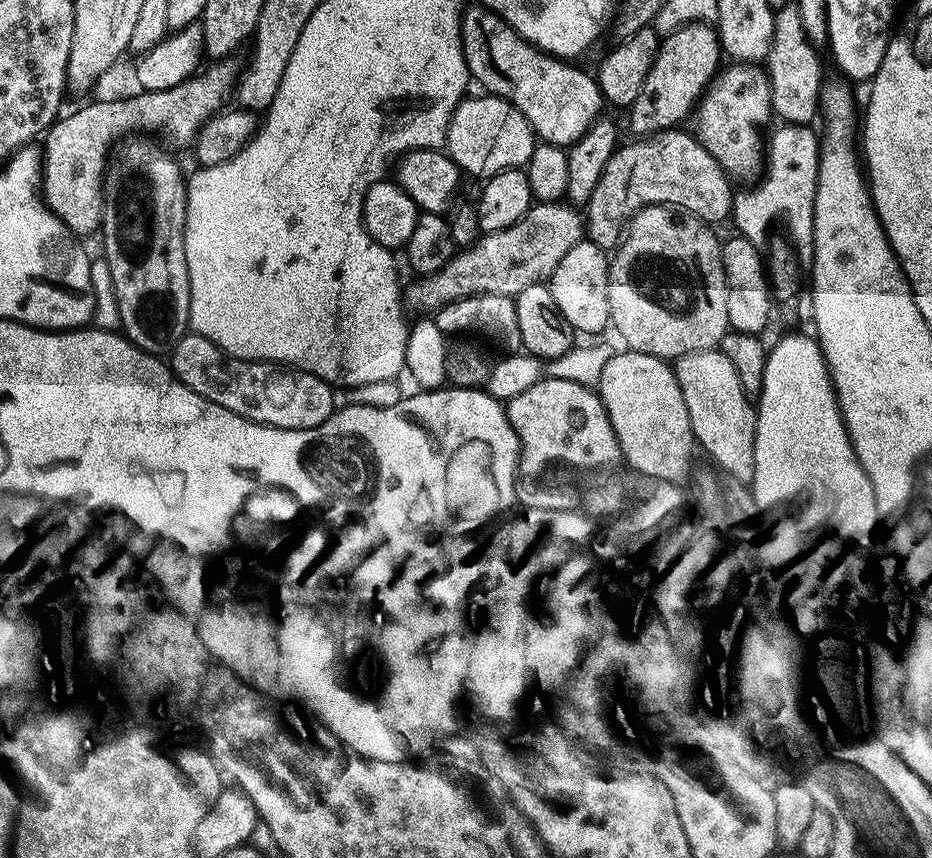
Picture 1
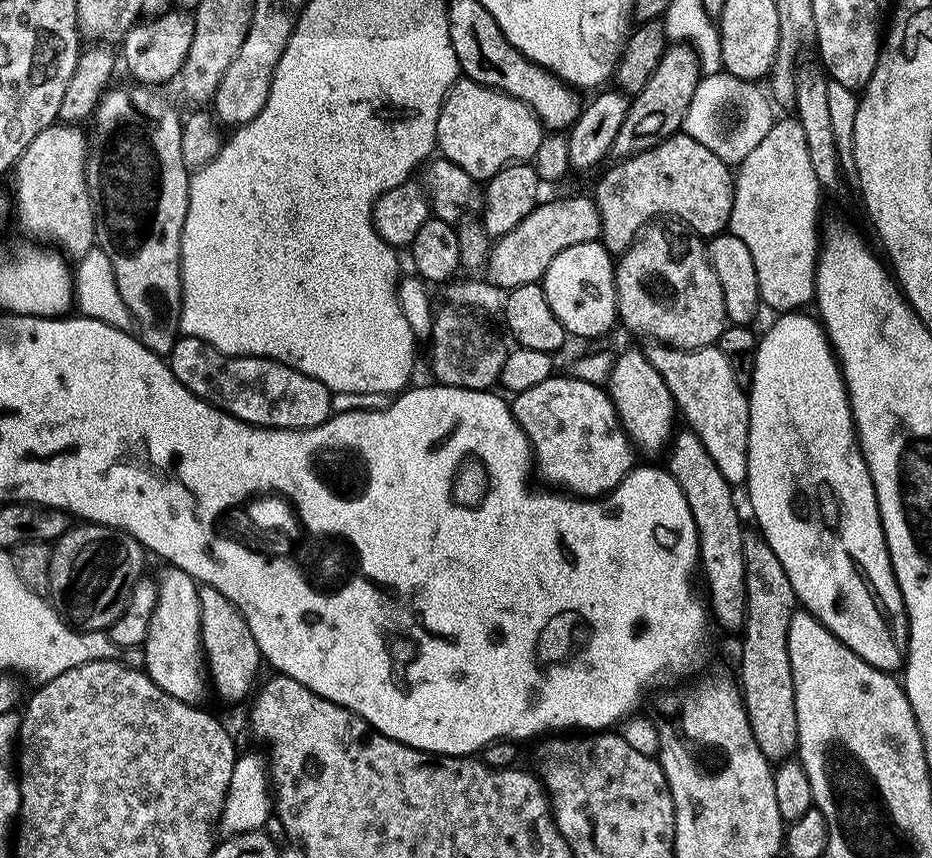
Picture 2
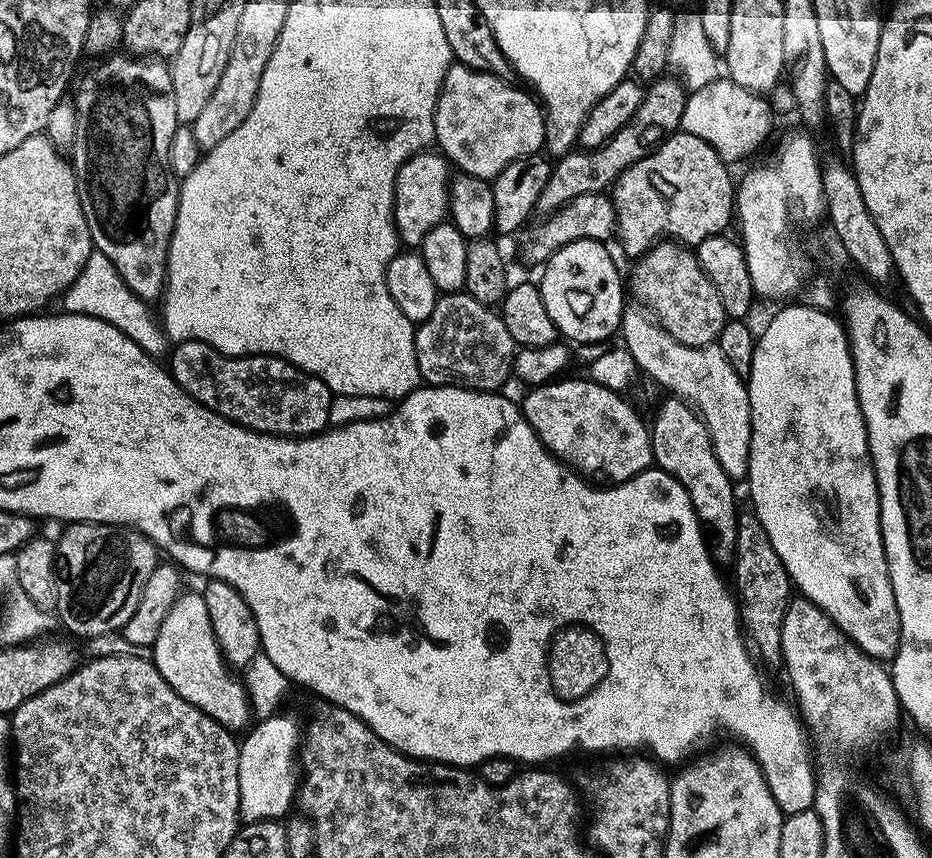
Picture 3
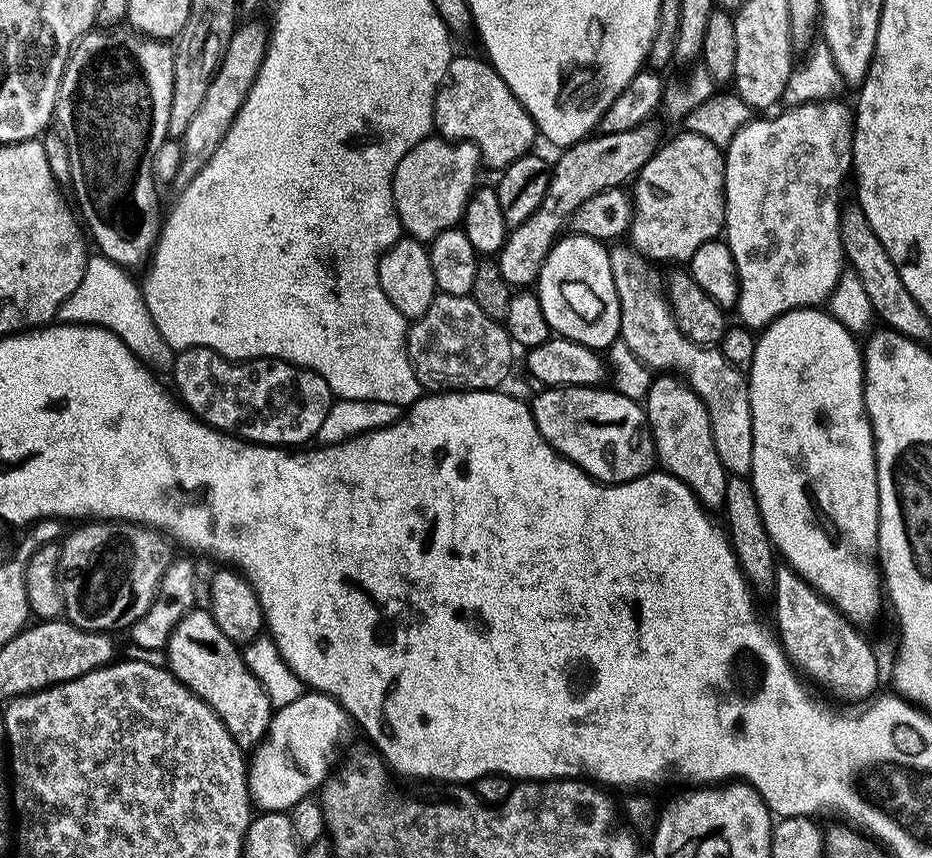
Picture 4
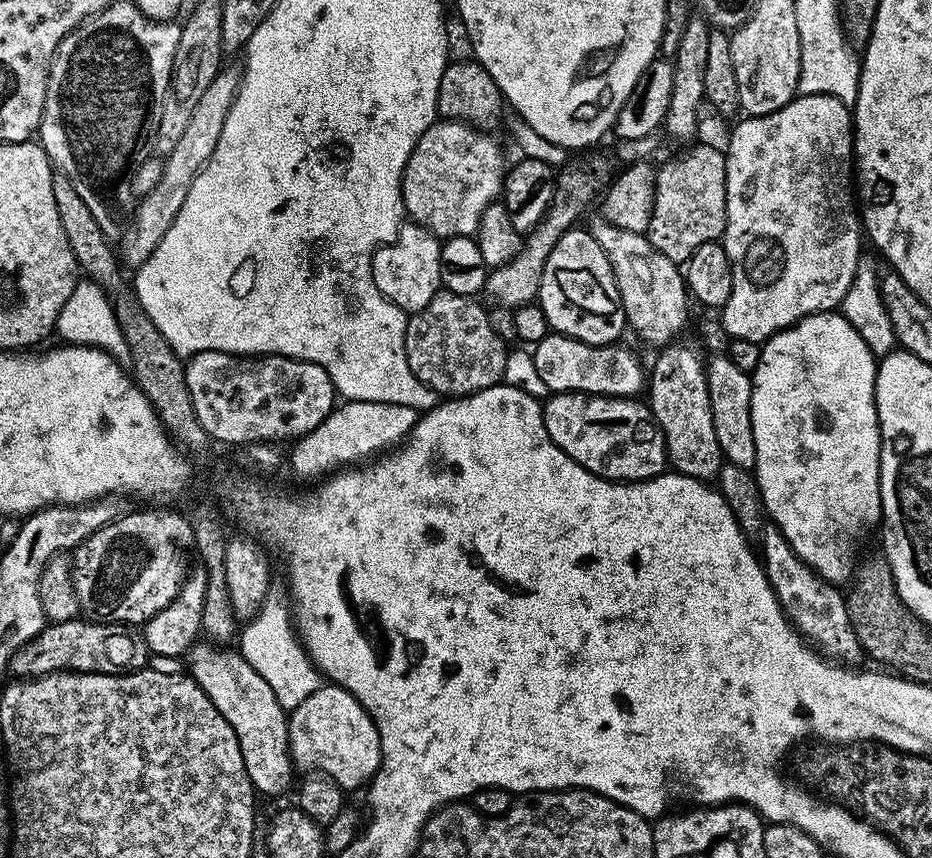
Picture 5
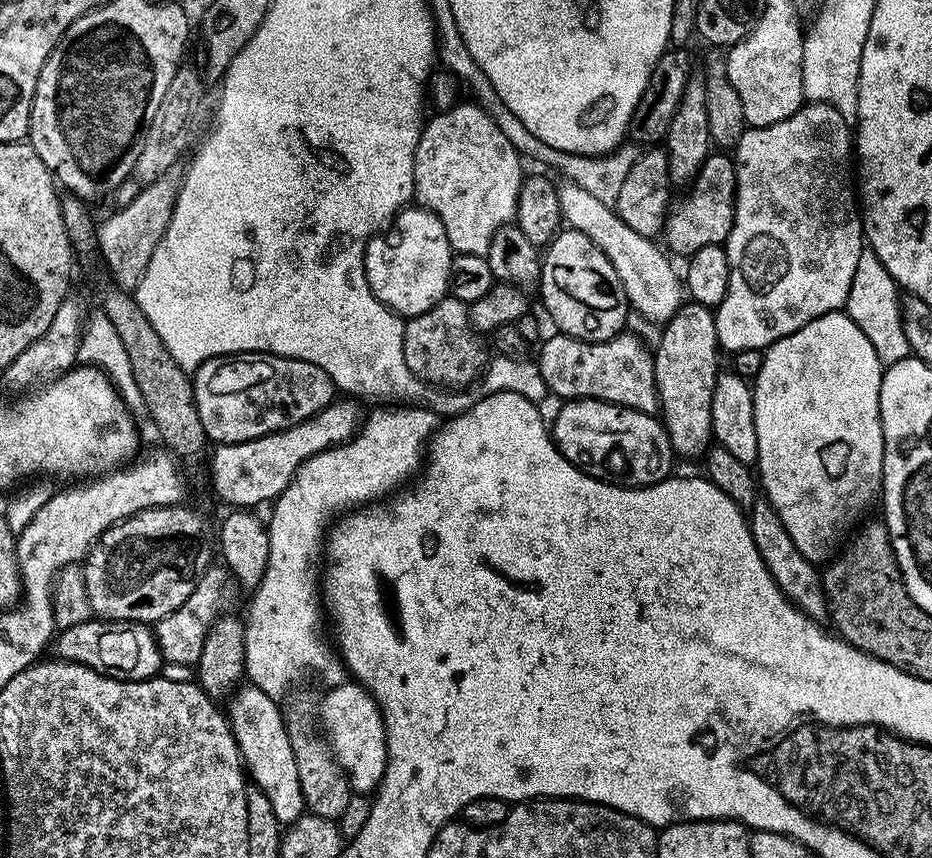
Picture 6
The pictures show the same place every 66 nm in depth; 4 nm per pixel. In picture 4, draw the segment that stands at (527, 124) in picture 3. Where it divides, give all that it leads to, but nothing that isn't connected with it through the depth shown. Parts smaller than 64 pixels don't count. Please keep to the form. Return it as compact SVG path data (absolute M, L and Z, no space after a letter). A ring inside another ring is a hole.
M453 55L450 66L446 66L446 74L436 91L432 123L435 131L443 139L474 145L480 151L480 159L487 167L489 164L490 167L496 168L495 170L502 170L510 162L533 151L532 143L538 140L538 133L535 122L522 106L522 102L514 98L510 86L502 82L502 78L493 70L487 59L477 56Z

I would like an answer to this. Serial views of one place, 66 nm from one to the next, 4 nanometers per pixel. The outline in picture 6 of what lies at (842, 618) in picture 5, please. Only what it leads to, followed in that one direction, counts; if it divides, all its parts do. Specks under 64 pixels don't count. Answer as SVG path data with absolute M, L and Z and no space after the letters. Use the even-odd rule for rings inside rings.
M758 498L751 508L747 509L746 519L748 529L754 538L754 546L766 566L766 570L774 578L774 582L784 592L785 598L795 604L800 611L805 612L811 620L824 622L829 619L828 595L824 593L822 572L813 561L807 560L794 546L794 538L782 526L782 518L774 510L774 506L766 498Z

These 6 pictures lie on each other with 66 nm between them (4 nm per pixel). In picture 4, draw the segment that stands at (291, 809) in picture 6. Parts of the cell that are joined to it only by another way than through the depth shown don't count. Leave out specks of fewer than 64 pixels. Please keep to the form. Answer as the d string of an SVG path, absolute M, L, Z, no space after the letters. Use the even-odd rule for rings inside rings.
M197 606L187 612L170 634L166 655L166 667L173 672L202 702L206 702L220 715L220 721L230 730L234 742L245 750L255 749L264 739L274 711L270 698L250 674L243 651L214 622L211 611Z

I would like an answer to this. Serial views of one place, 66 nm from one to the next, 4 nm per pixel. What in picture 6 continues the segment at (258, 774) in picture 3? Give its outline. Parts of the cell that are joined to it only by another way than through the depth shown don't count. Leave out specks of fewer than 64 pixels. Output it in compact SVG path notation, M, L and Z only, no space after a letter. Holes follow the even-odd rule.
M355 682L337 683L336 687L327 689L323 694L318 724L332 755L339 760L340 767L348 776L353 793L375 793L388 761L384 716L380 713L379 704L361 684Z

